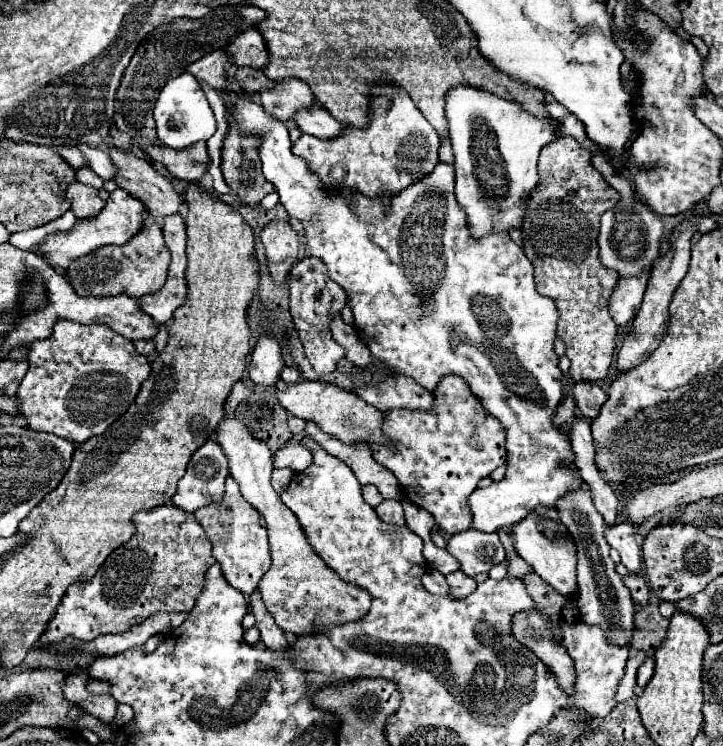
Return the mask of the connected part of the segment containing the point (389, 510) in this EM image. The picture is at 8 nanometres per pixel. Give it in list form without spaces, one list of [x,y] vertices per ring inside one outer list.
[[[385,499],[379,507],[375,507],[375,511],[385,523],[395,523],[395,525],[403,525],[405,523],[403,505],[397,499]]]

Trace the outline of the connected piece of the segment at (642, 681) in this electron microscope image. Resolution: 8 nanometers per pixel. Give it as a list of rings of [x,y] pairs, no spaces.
[[[647,657],[647,659],[643,661],[643,665],[639,667],[639,671],[637,671],[637,685],[639,685],[639,687],[645,687],[645,685],[649,683],[649,679],[651,679],[651,675],[653,675],[653,665],[655,665],[653,657]]]

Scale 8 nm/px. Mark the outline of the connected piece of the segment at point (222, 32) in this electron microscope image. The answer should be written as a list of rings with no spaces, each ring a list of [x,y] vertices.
[[[221,5],[213,9],[209,15],[201,19],[175,19],[169,25],[161,25],[155,31],[151,31],[137,47],[131,63],[127,65],[121,85],[117,89],[115,99],[115,125],[131,135],[131,139],[149,139],[153,145],[157,145],[157,133],[155,133],[155,119],[153,119],[153,103],[159,97],[159,91],[169,79],[175,79],[181,75],[189,63],[195,63],[203,55],[207,55],[213,49],[225,49],[227,43],[231,43],[237,35],[241,35],[247,29],[257,27],[267,17],[267,11],[255,7],[255,5]]]

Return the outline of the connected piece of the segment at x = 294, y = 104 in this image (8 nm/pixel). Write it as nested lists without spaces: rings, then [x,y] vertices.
[[[285,79],[275,89],[261,91],[261,105],[267,115],[287,125],[295,125],[297,111],[309,109],[315,105],[315,99],[307,83],[301,83],[299,79]]]

